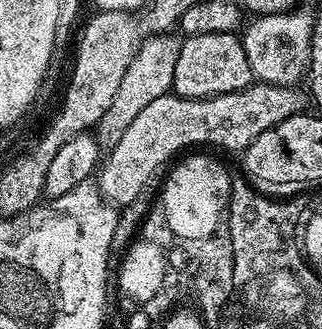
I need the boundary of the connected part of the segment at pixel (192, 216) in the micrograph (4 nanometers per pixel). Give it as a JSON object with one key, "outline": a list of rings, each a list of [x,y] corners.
{"outline":[[[193,152],[181,158],[183,160],[170,172],[161,194],[161,219],[185,236],[209,234],[226,219],[229,206],[232,174],[217,159],[199,153]]]}

